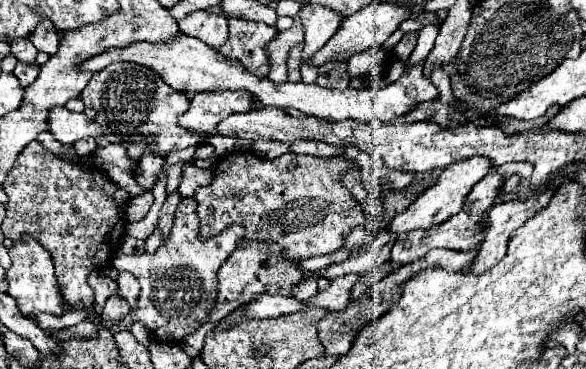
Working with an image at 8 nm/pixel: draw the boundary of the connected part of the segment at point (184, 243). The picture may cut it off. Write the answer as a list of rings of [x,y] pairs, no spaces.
[[[183,198],[175,212],[175,222],[171,228],[171,234],[165,244],[157,248],[155,254],[143,254],[143,256],[127,256],[117,254],[115,266],[117,268],[135,268],[135,278],[141,284],[141,294],[137,300],[137,308],[129,310],[129,314],[119,322],[89,322],[83,320],[75,326],[67,326],[57,332],[57,340],[81,340],[81,338],[95,338],[99,330],[107,328],[111,334],[117,334],[119,330],[131,330],[133,322],[141,322],[147,330],[155,334],[161,342],[179,342],[183,336],[195,332],[205,314],[209,314],[213,302],[215,302],[215,278],[219,266],[229,258],[229,254],[235,250],[237,240],[243,238],[241,226],[231,226],[231,230],[223,230],[219,236],[209,238],[207,242],[201,242],[197,238],[199,234],[199,220],[195,214],[195,202],[193,198]]]

